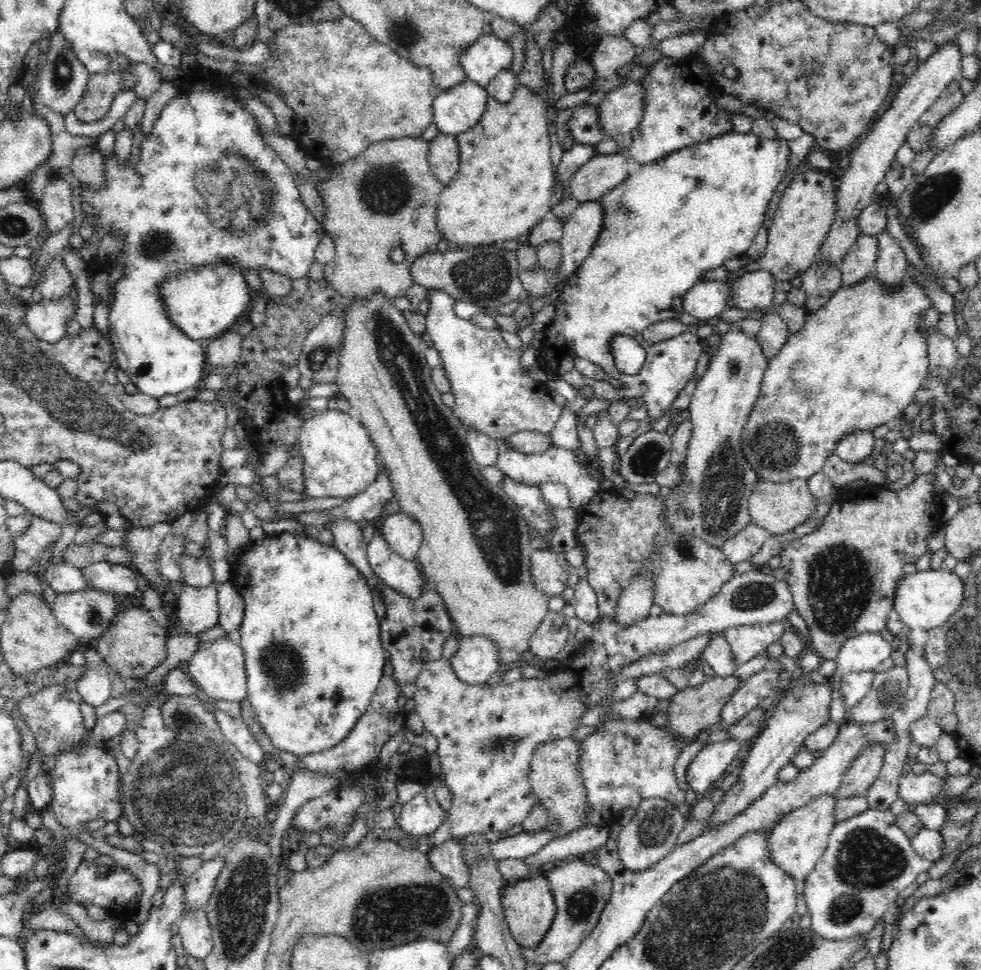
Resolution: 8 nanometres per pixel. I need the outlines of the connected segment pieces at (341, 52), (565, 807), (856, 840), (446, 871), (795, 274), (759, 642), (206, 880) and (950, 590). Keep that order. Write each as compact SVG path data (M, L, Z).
M343 15L340 20L286 26L275 32L273 42L268 47L277 59L261 63L264 72L254 78L261 89L269 91L277 88L279 94L283 94L280 98L295 114L291 137L298 141L306 156L337 166L356 158L372 143L380 140L420 137L433 123L432 108L441 90L432 79L432 71L412 64L389 46L374 40L353 18Z
M571 738L552 740L548 744L540 744L536 752L531 754L529 783L538 802L548 810L549 820L558 823L556 839L587 826L587 820L590 819L588 814L592 812L592 807L588 805L588 793L579 773L579 756L582 752L580 746L582 742Z
M867 809L865 812L858 814L848 820L837 822L832 829L832 832L829 836L829 843L827 849L824 851L824 854L821 856L821 859L816 863L816 866L808 873L808 876L805 878L805 885L803 890L803 897L808 907L807 912L810 913L812 929L818 936L826 940L842 940L842 939L851 939L855 936L868 935L869 932L874 928L874 924L879 918L884 916L884 912L888 910L888 906L892 902L900 902L901 899L910 892L913 888L913 882L918 874L930 870L935 864L934 861L926 859L923 856L918 856L913 850L911 845L911 838L901 829L897 824L895 824L896 816L890 812L890 810L880 811L876 809Z
M445 840L442 844L432 847L427 857L432 868L444 877L451 878L458 888L469 887L471 871L465 863L461 841Z
M803 165L792 176L768 229L768 246L758 260L760 270L768 270L776 282L801 279L816 262L837 214L836 188L830 175Z
M781 621L737 626L724 631L736 665L746 663L754 656L767 654L766 648L779 641L783 634Z
M219 853L216 858L205 861L186 880L183 894L185 912L206 906L214 892L220 871L225 865L224 857L223 853Z
M924 570L900 577L893 599L893 610L898 613L900 620L909 626L912 634L912 645L916 652L925 652L925 643L929 637L929 630L942 626L956 610L960 609L965 597L965 584L962 578L952 571Z

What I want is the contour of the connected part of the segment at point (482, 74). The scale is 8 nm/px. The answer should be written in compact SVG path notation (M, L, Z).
M491 33L464 47L459 61L467 78L486 89L498 72L511 68L513 50L507 42Z

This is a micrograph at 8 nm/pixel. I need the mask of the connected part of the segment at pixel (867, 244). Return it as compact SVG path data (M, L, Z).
M861 234L839 265L844 286L859 283L868 275L873 275L878 256L877 236Z

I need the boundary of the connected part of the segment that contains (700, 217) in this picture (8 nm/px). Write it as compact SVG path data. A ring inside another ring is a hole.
M749 131L747 133L724 133L723 135L715 136L710 140L690 145L680 150L669 153L668 155L656 160L656 162L650 164L641 165L640 172L634 175L628 175L626 180L619 186L616 186L613 190L610 190L607 194L604 194L599 200L599 204L604 210L604 223L601 234L598 236L598 241L592 250L592 253L580 264L575 270L575 273L569 278L569 281L564 289L561 290L559 297L557 298L556 305L556 319L553 324L545 331L544 339L540 348L540 355L537 357L537 367L543 370L548 370L554 373L558 378L566 380L568 383L579 389L582 386L591 386L594 391L594 396L588 396L588 400L592 398L603 398L604 400L621 402L622 398L637 398L640 397L644 401L644 405L647 405L648 419L655 420L659 425L663 424L663 419L666 415L666 410L674 404L674 400L678 398L680 390L688 384L688 381L693 380L694 368L696 366L696 360L700 358L703 346L700 344L701 339L693 333L683 333L670 340L664 342L657 342L656 344L649 343L643 337L643 331L655 324L656 322L662 322L662 320L680 320L680 314L683 311L683 296L694 286L698 281L702 280L701 276L707 271L724 266L727 260L733 260L740 256L745 256L747 250L752 246L754 238L758 234L763 221L765 220L765 214L770 204L772 195L778 189L779 184L786 175L786 168L788 168L788 155L789 147L785 139L778 140L776 138L769 139L766 137L760 137L756 133ZM618 334L628 334L632 338L636 339L636 342L640 343L646 351L646 358L642 368L635 375L620 374L616 368L613 354L611 353L610 341L613 336ZM574 358L584 358L584 360L590 360L600 366L608 376L610 380L620 380L621 386L617 388L608 380L596 380L586 377L584 374L579 373L573 366Z

